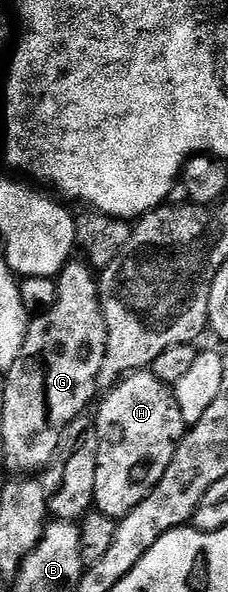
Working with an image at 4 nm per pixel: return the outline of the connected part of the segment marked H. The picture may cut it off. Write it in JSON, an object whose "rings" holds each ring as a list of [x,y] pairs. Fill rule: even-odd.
{"rings":[[[149,369],[127,374],[121,382],[109,387],[106,399],[98,406],[98,463],[96,464],[96,488],[94,506],[104,516],[121,520],[136,504],[140,504],[154,491],[154,484],[160,477],[159,468],[165,468],[174,455],[175,445],[182,441],[188,427],[180,412],[173,389],[161,382]]]}

